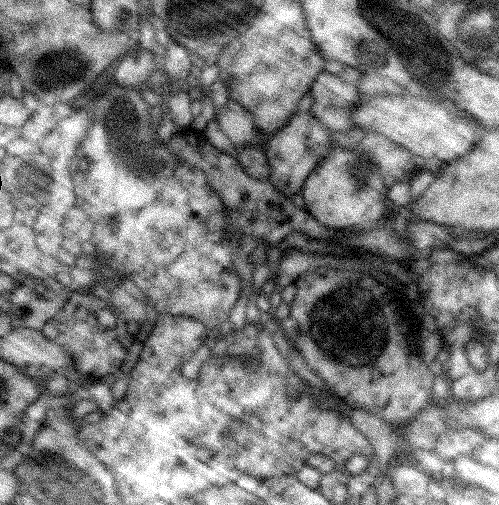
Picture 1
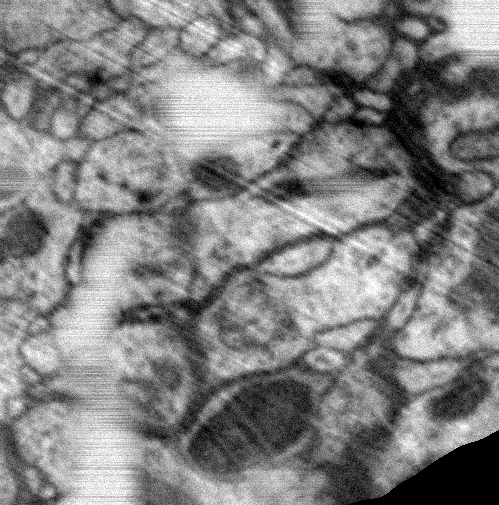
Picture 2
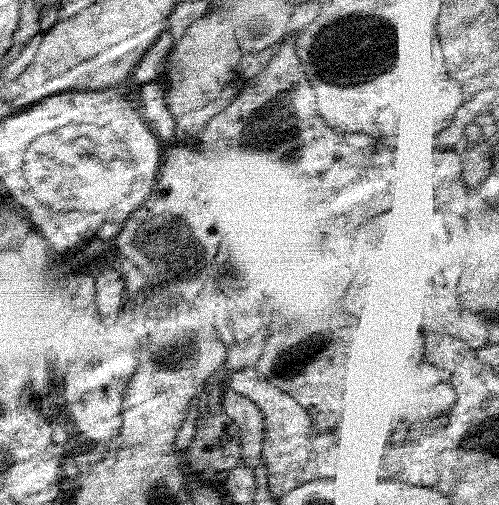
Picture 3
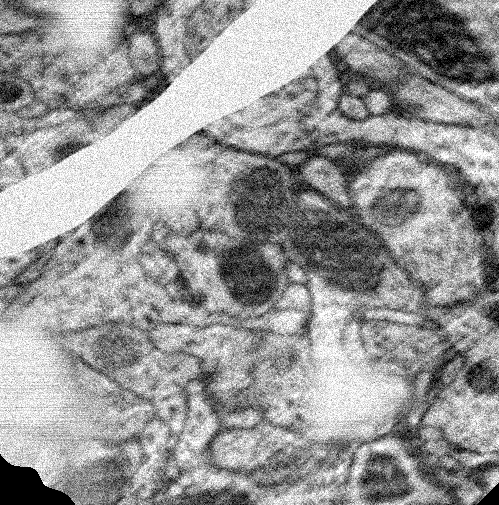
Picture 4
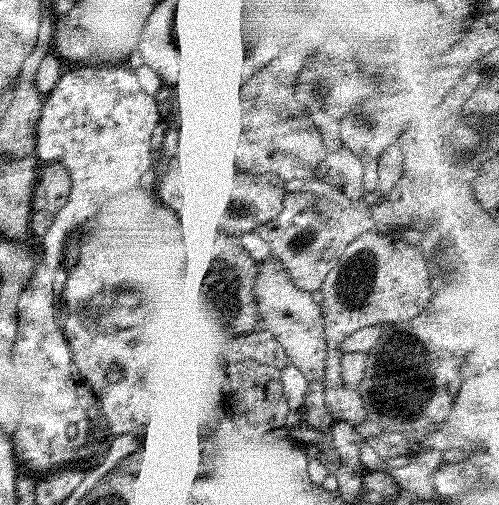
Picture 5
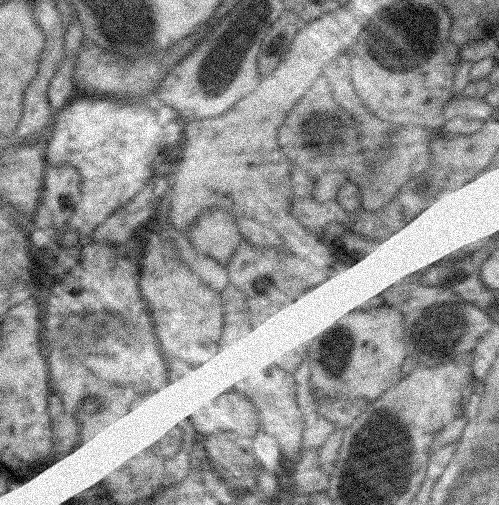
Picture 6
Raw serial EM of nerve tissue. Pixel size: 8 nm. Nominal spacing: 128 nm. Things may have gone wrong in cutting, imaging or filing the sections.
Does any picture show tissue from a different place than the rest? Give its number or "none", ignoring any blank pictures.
1

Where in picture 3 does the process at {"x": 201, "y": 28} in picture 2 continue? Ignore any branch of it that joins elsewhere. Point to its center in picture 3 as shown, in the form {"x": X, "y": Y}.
{"x": 430, "y": 403}

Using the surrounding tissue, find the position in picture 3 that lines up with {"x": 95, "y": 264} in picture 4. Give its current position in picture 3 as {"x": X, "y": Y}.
{"x": 324, "y": 168}

